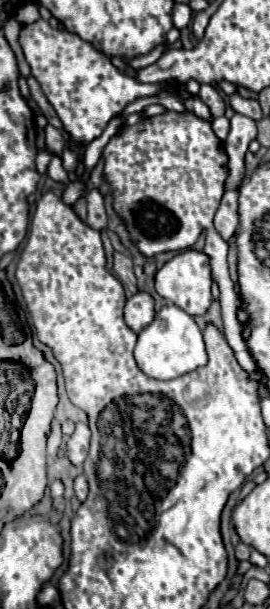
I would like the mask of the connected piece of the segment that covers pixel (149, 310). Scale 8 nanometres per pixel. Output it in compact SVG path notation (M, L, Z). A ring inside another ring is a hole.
M137 292L125 304L125 322L133 332L141 332L145 326L151 324L155 316L153 298L145 292Z

